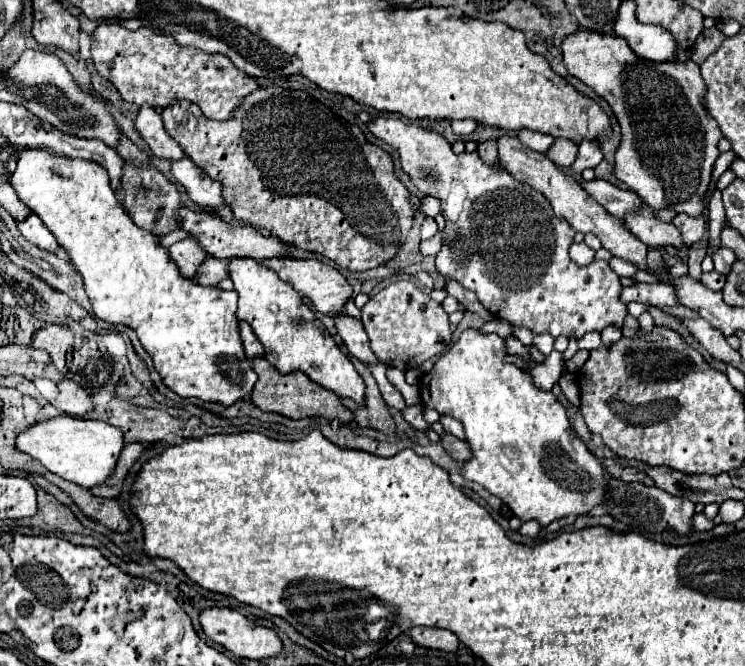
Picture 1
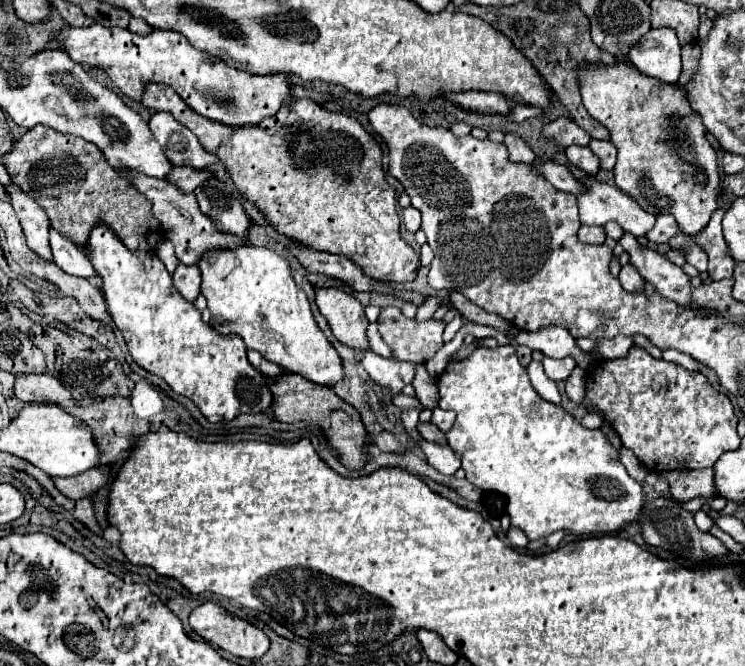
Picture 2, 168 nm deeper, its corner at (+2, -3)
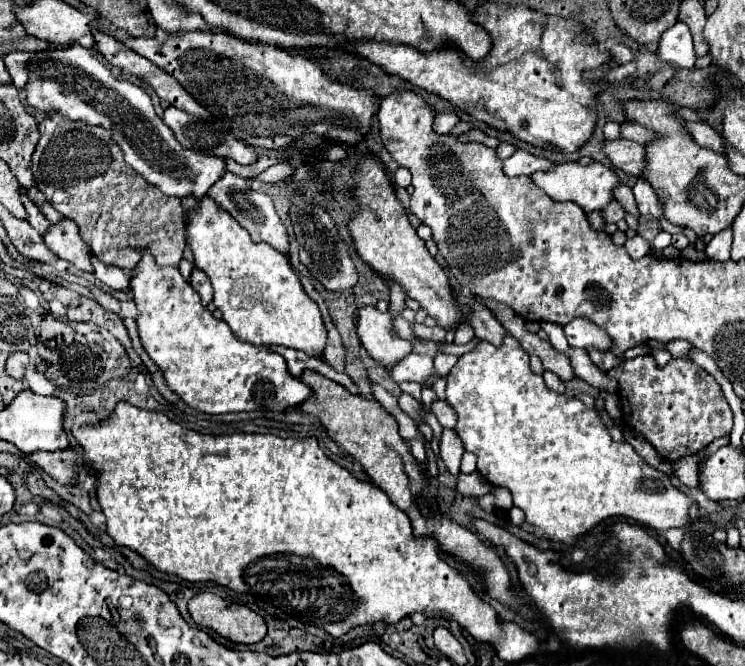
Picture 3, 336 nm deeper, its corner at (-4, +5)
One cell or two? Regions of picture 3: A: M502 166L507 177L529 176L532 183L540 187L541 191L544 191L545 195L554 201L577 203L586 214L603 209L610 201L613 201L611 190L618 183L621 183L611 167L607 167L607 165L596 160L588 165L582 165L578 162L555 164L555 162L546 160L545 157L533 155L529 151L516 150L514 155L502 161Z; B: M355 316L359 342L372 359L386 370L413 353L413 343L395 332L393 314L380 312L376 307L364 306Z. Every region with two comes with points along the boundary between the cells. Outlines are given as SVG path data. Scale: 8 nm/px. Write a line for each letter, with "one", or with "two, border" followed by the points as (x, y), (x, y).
A: two, border (555, 164), (550, 165), (545, 170), (533, 171), (528, 175)
B: one

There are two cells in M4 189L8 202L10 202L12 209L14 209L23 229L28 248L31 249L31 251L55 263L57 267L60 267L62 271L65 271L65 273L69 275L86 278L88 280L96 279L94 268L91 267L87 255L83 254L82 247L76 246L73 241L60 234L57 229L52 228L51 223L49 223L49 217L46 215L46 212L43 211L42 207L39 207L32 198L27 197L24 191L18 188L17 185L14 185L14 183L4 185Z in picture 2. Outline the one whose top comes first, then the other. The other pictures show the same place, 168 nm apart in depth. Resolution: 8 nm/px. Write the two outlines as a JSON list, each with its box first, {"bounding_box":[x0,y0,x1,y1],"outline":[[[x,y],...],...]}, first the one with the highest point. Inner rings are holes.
[{"bounding_box":[4,183,53,262],"outline":[[[14,183],[4,185],[4,189],[8,202],[23,229],[28,248],[42,258],[53,262],[48,238],[51,223],[46,212]]]},{"bounding_box":[49,226,96,280],"outline":[[[50,226],[49,244],[51,258],[57,267],[69,275],[88,280],[96,279],[94,268],[91,267],[87,255],[83,254],[82,247],[76,246],[70,239],[60,234],[57,229]]]}]

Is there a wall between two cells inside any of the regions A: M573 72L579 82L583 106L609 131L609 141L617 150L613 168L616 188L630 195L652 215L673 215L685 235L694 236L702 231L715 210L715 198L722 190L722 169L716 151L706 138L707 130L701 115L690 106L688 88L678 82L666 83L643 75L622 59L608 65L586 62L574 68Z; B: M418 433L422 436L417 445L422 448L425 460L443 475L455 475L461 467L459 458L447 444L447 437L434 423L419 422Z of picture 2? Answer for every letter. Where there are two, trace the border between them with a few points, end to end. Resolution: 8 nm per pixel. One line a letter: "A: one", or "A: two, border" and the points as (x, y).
A: one
B: two, border (422, 437), (432, 442), (446, 444)

